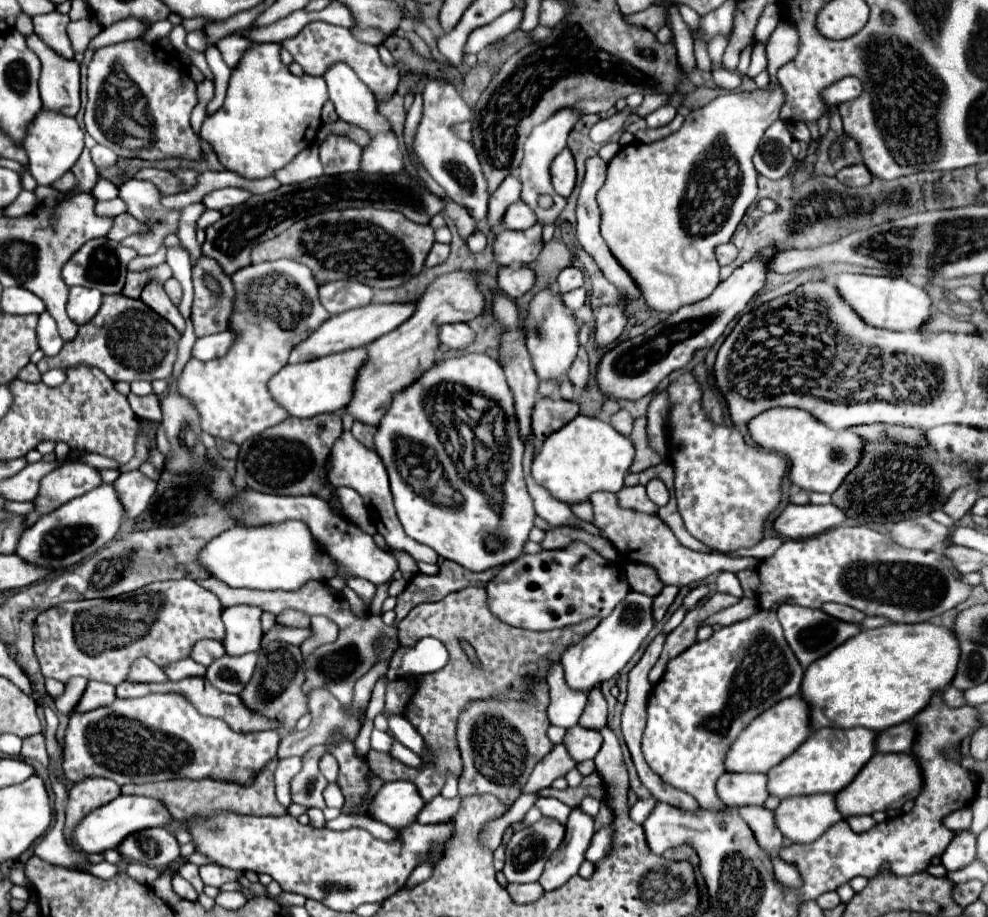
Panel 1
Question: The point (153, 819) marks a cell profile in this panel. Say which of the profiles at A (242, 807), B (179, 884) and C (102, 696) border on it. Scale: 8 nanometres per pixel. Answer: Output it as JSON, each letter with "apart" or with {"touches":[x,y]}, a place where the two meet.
{"A":{"touches":[150,797]},"B":"apart","C":"apart"}

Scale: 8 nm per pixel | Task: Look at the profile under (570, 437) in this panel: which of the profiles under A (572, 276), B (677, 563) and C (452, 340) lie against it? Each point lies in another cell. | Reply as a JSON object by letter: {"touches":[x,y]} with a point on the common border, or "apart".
{"A":"apart","B":{"touches":[601,490]},"C":"apart"}

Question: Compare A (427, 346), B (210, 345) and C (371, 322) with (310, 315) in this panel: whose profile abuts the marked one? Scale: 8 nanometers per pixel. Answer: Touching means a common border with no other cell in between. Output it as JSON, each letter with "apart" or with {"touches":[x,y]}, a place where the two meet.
{"A":"apart","B":{"touches":[221,356]},"C":{"touches":[305,337]}}

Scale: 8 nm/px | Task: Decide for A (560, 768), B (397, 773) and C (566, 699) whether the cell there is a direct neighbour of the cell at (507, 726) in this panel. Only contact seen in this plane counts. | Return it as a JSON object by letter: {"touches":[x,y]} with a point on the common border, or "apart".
{"A":{"touches":[535,766]},"B":{"touches":[484,699]},"C":{"touches":[548,703]}}

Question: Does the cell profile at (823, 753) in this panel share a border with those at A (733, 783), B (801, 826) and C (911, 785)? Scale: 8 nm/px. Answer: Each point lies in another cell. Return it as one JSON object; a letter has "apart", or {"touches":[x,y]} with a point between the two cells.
{"A":{"touches":[766,784]},"B":{"touches":[808,795]},"C":{"touches":[856,775]}}

